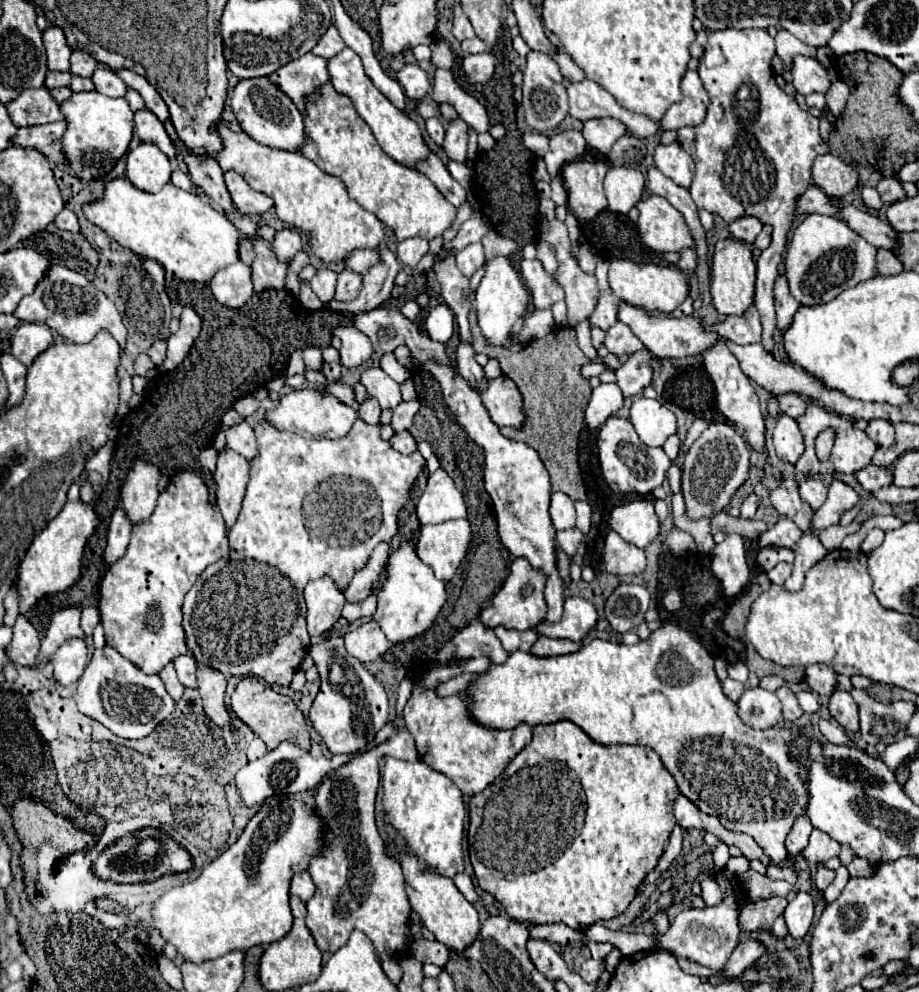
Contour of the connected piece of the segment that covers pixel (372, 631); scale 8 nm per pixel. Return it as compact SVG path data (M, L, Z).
M369 620L369 622L349 630L343 636L343 640L345 640L345 650L361 662L377 660L391 646L391 642L385 638L385 634L381 632L381 628L375 620Z

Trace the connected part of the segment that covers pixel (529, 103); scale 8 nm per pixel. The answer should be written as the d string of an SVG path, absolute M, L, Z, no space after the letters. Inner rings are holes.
M531 50L527 54L527 64L523 72L523 108L525 108L527 124L537 132L557 128L567 116L567 92L563 86L559 64L545 52Z

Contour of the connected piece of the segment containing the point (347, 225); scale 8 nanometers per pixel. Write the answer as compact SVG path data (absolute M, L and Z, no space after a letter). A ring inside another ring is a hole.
M225 120L211 124L211 130L215 130L223 142L223 150L215 154L221 170L235 170L251 188L271 196L275 200L277 216L287 224L305 230L311 236L309 244L313 254L323 262L345 260L355 248L379 248L385 236L383 222L351 200L339 178L325 174L301 152L275 150L255 142L245 132L233 132Z

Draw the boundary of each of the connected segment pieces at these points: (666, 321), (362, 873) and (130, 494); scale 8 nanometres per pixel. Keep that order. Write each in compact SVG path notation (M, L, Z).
M621 304L619 316L621 322L625 322L635 336L645 344L645 348L649 352L653 352L657 358L681 358L681 356L693 356L693 354L703 354L707 348L713 346L713 342L719 338L719 334L711 334L703 330L701 320L693 318L693 316L685 316L685 318L657 318L657 316L649 316L645 308L637 308L637 306L629 306L629 304Z
M407 728L395 730L391 738L381 742L379 746L357 754L347 764L335 770L335 774L323 780L313 792L313 810L317 816L323 818L323 848L317 856L309 860L307 872L315 882L315 894L307 900L307 926L315 936L315 942L321 952L337 952L341 946L347 944L351 930L363 930L381 958L385 958L387 950L393 950L399 958L409 956L409 914L411 904L405 894L403 872L399 862L395 862L377 832L375 826L375 796L377 796L377 762L381 756L407 756L409 762L417 760L419 754L415 750L415 740Z
M137 460L135 466L127 472L127 482L121 490L121 504L133 526L143 524L151 518L151 512L155 510L159 498L159 478L159 468L145 460Z

